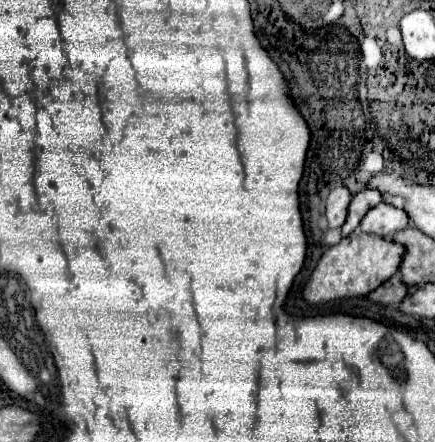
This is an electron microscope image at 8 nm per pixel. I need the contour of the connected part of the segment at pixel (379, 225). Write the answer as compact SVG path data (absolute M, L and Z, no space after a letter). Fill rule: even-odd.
M381 202L363 216L359 228L363 232L377 232L379 236L393 236L395 232L403 230L407 222L409 222L407 212L403 212L401 208L395 208L393 204Z

